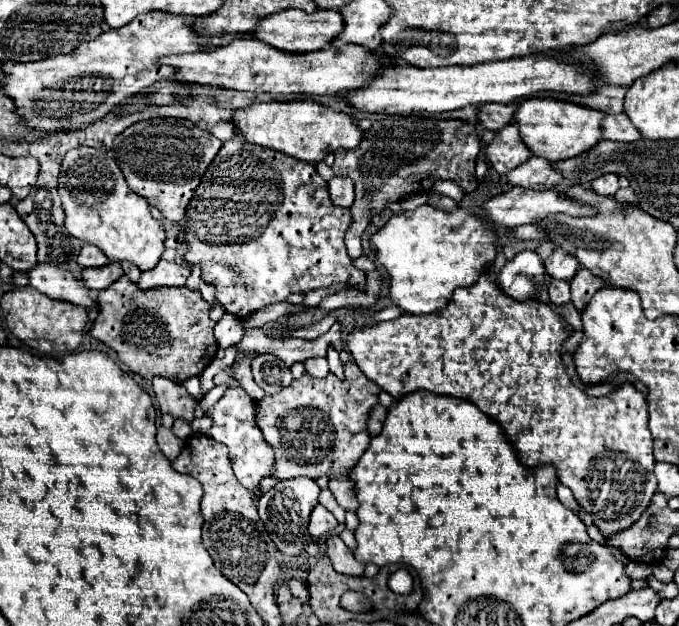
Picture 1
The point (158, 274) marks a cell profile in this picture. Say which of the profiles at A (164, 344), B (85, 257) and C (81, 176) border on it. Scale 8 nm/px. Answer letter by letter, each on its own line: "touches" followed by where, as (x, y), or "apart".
A: touches (157, 287)
B: apart
C: touches (153, 267)

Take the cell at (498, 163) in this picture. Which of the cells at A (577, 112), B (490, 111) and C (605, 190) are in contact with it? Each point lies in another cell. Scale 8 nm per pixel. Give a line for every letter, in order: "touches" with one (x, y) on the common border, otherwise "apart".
A: touches (521, 138)
B: touches (503, 127)
C: apart

